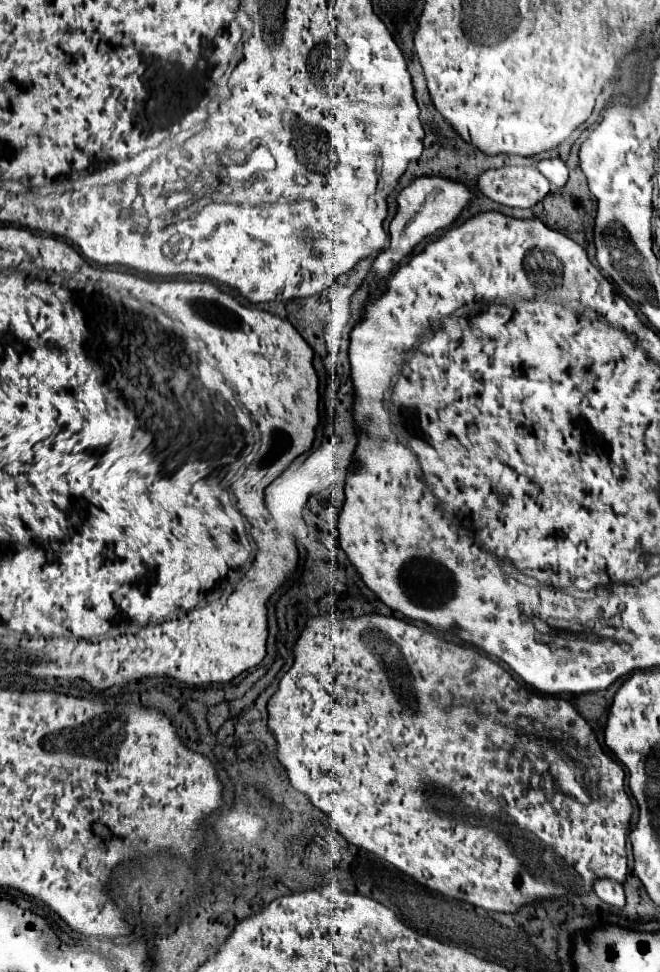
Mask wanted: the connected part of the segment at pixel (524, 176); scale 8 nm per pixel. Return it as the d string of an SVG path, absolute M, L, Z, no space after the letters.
M505 165L483 171L477 189L495 203L527 209L542 201L550 192L550 182L535 167Z

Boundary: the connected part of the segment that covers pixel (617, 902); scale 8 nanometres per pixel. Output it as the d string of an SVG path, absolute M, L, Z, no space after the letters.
M599 879L599 881L595 881L593 889L595 889L597 897L605 905L611 905L611 907L617 907L617 909L623 909L625 907L623 885L619 885L617 881L613 881L613 879Z

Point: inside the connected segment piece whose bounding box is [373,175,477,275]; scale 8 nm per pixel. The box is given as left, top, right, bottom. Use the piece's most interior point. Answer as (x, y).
(429, 203)

